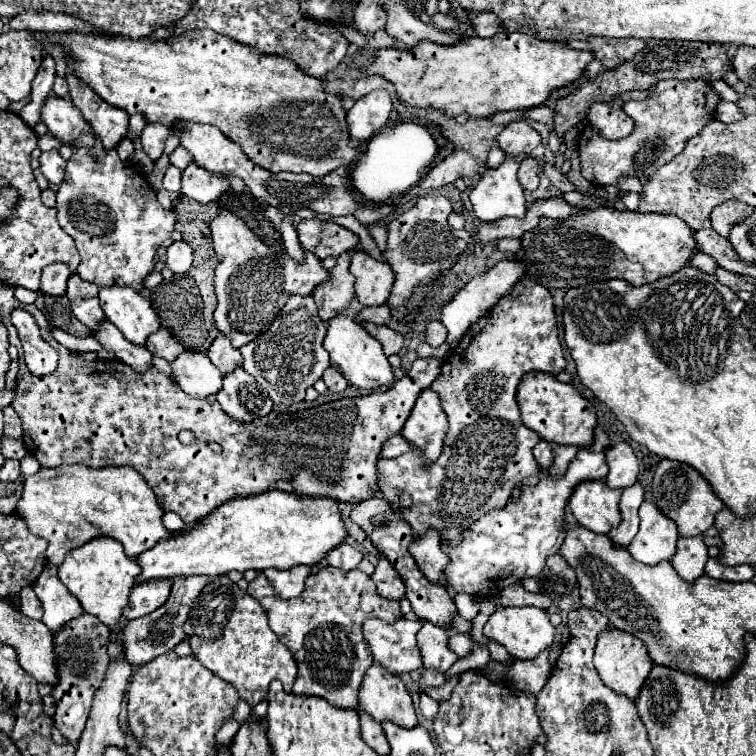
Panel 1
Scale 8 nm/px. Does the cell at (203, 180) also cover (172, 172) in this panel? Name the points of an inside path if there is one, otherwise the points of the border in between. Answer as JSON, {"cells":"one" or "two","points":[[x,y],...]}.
{"cells":"two","points":[[181,192],[181,181],[183,171]]}

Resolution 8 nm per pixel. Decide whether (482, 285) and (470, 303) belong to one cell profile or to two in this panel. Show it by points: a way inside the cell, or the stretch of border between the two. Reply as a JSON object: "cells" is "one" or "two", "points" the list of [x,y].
{"cells":"one","points":[[475,294]]}

